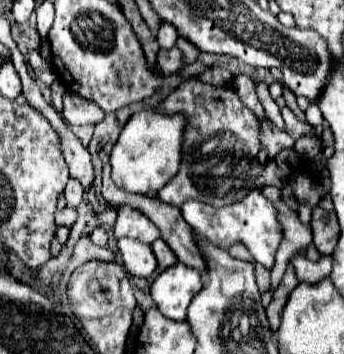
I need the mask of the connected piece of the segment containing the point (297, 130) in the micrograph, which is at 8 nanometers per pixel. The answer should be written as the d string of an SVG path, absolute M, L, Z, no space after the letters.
M283 107L281 109L281 113L283 113L283 119L285 119L285 131L293 137L293 139L297 139L297 137L301 137L303 133L309 133L309 135L313 135L313 127L311 125L307 125L307 123L301 123L287 107Z

